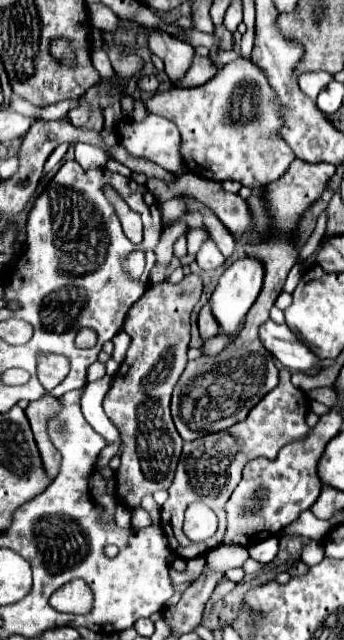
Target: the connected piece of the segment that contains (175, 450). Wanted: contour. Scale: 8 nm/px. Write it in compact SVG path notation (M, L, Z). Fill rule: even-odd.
M187 274L179 284L161 282L149 286L143 298L129 308L123 324L123 330L131 336L131 346L121 368L111 380L103 408L123 438L121 466L115 472L115 500L129 510L139 508L143 496L167 490L175 476L183 440L177 436L171 420L169 400L173 386L187 364L189 316L193 306L199 302L201 290L203 282L195 274Z

